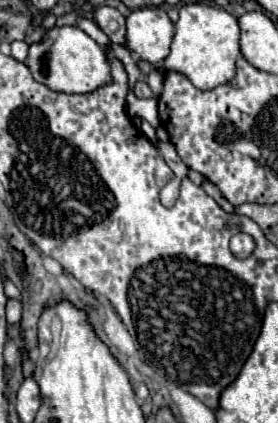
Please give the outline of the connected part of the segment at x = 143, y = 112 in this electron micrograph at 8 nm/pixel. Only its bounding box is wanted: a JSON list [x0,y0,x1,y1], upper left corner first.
[126,89,160,129]

